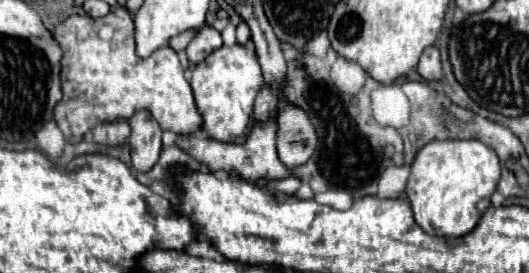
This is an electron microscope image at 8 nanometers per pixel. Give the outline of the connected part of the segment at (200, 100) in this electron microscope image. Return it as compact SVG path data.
M222 46L214 50L204 62L196 64L192 70L190 86L194 90L198 112L204 118L204 132L220 142L246 142L254 126L254 98L264 86L258 56L252 46Z

